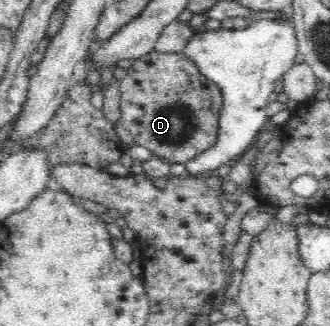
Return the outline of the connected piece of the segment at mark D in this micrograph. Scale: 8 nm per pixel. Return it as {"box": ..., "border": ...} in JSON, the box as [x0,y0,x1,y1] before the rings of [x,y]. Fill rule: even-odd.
{"box":[118,51,223,164],"border":[[[152,51],[136,59],[126,70],[125,76],[118,80],[118,92],[121,93],[121,124],[129,130],[136,144],[148,148],[155,155],[186,164],[215,144],[220,110],[223,106],[221,91],[213,81],[199,72],[194,62],[183,51],[181,53]]]}

